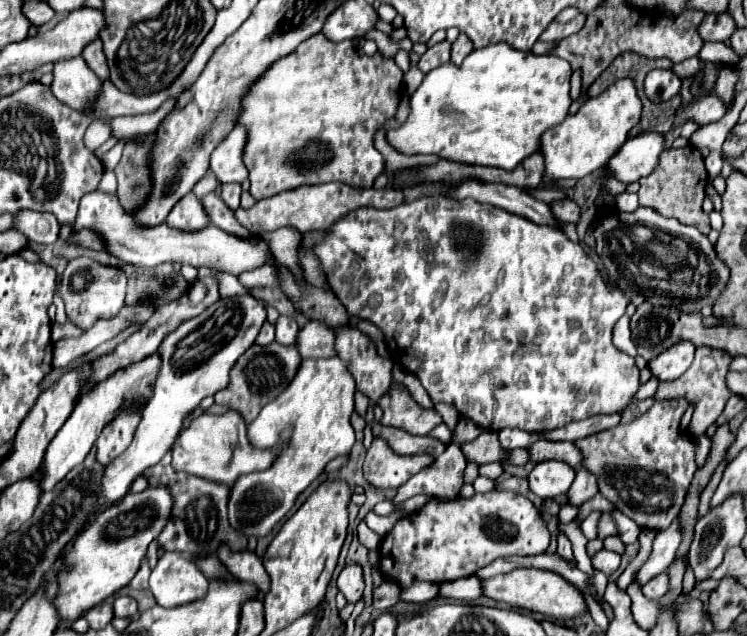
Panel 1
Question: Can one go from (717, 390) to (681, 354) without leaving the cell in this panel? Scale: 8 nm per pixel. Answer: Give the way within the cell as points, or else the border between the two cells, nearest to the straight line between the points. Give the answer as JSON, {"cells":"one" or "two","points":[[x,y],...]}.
{"cells":"two","points":[[660,382],[674,381],[685,373],[693,362],[696,348]]}

